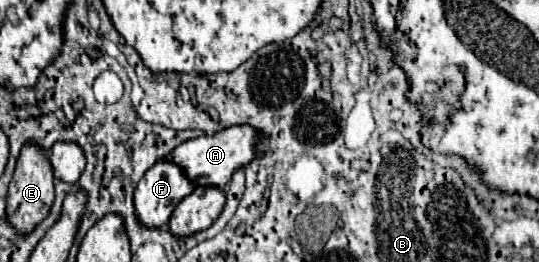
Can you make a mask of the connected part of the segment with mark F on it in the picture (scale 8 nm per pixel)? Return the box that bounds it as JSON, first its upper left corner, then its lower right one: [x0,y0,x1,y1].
[134,159,196,227]

